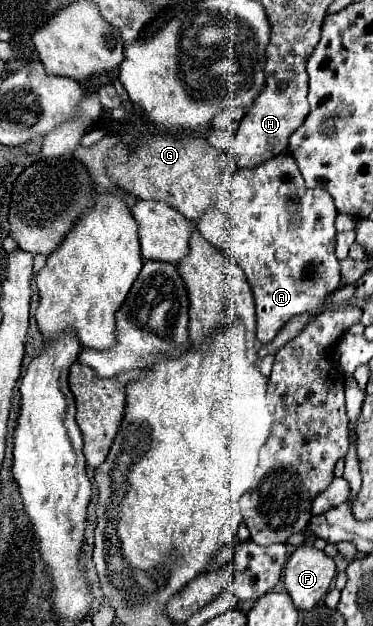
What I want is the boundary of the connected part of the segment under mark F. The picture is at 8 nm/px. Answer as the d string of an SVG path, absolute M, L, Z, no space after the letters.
M298 546L284 570L284 586L298 610L312 610L330 590L336 564L314 546Z

